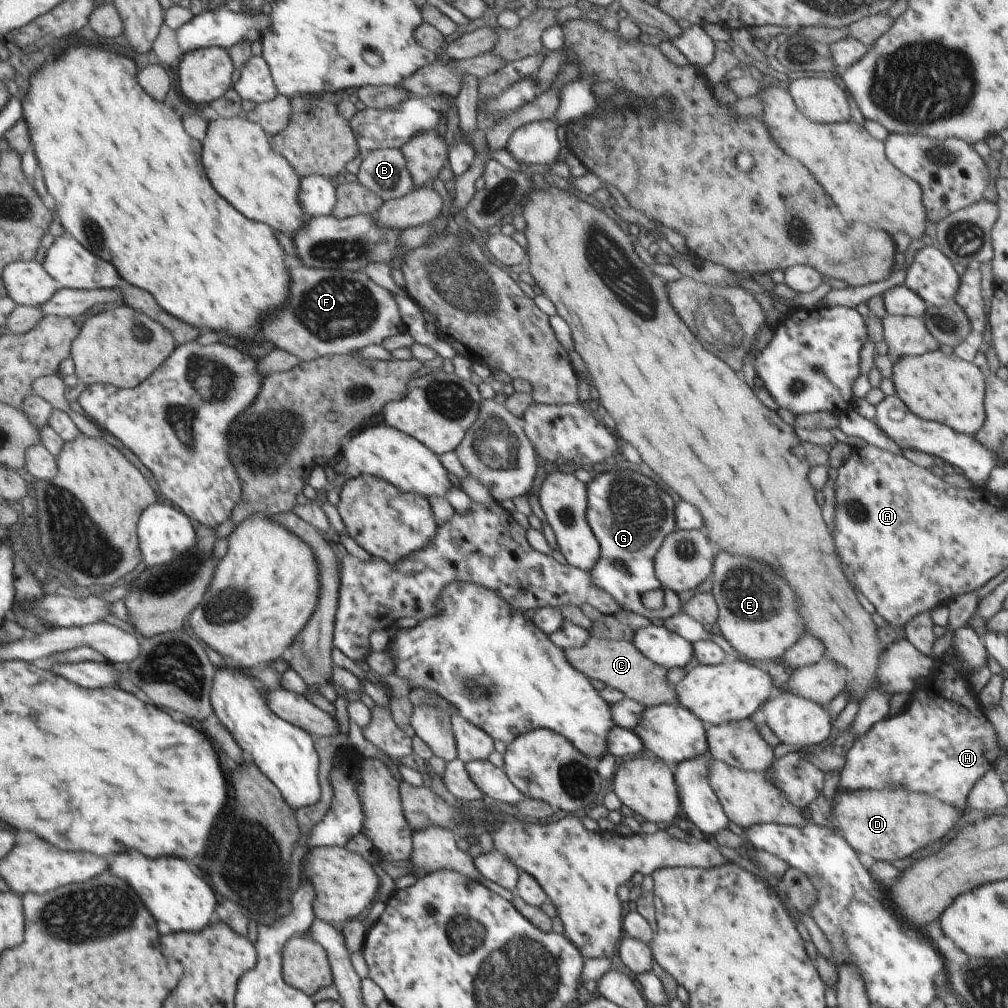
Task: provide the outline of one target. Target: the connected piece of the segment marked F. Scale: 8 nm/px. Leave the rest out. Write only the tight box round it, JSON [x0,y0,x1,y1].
[259,254,404,362]

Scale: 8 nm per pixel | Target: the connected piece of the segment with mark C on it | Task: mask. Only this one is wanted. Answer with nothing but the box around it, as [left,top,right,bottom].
[565,635,679,707]

